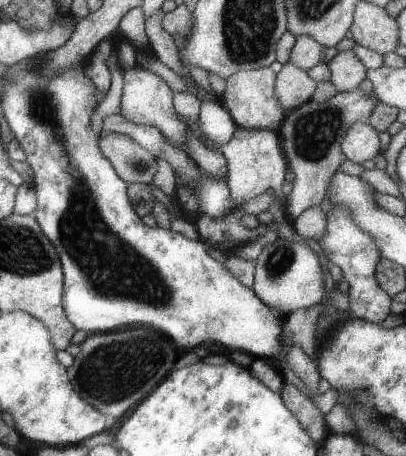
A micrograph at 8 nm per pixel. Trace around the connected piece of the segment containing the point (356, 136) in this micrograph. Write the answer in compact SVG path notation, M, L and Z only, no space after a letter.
M356 122L347 131L341 146L346 158L361 164L379 154L379 132L367 123Z

